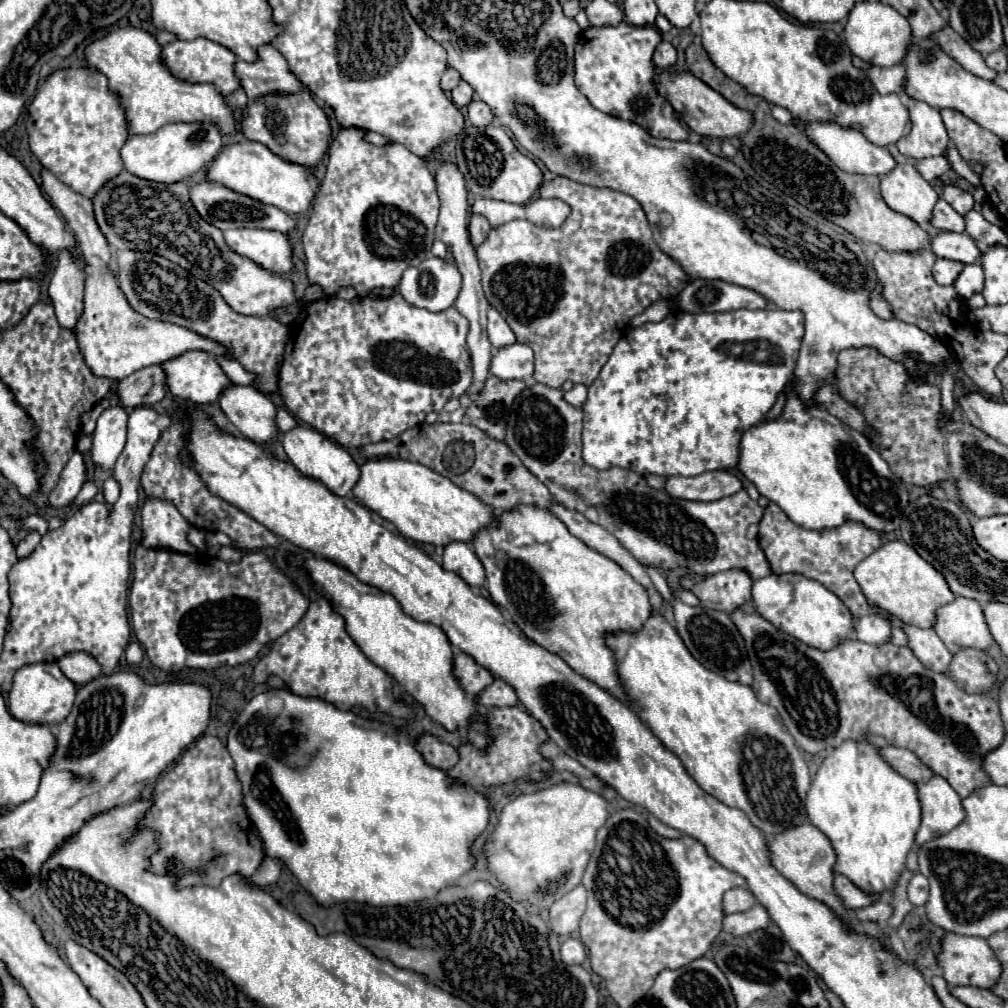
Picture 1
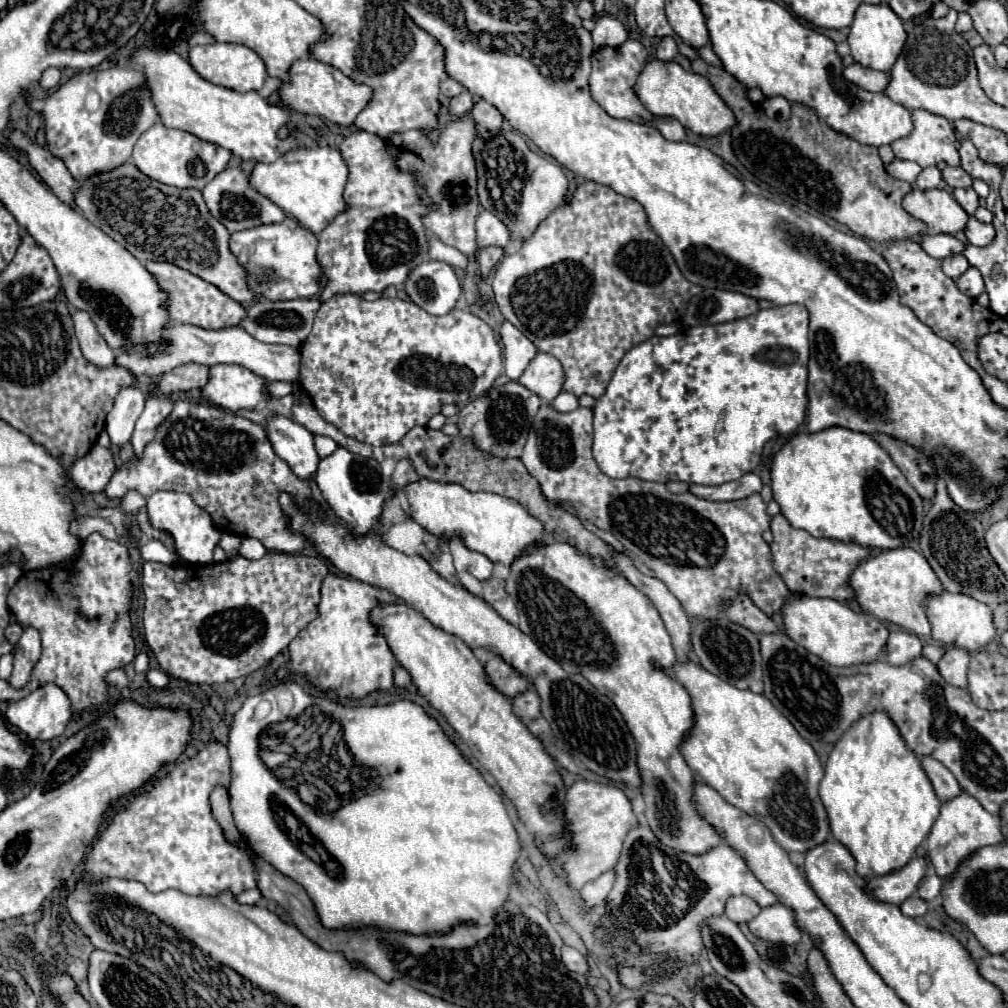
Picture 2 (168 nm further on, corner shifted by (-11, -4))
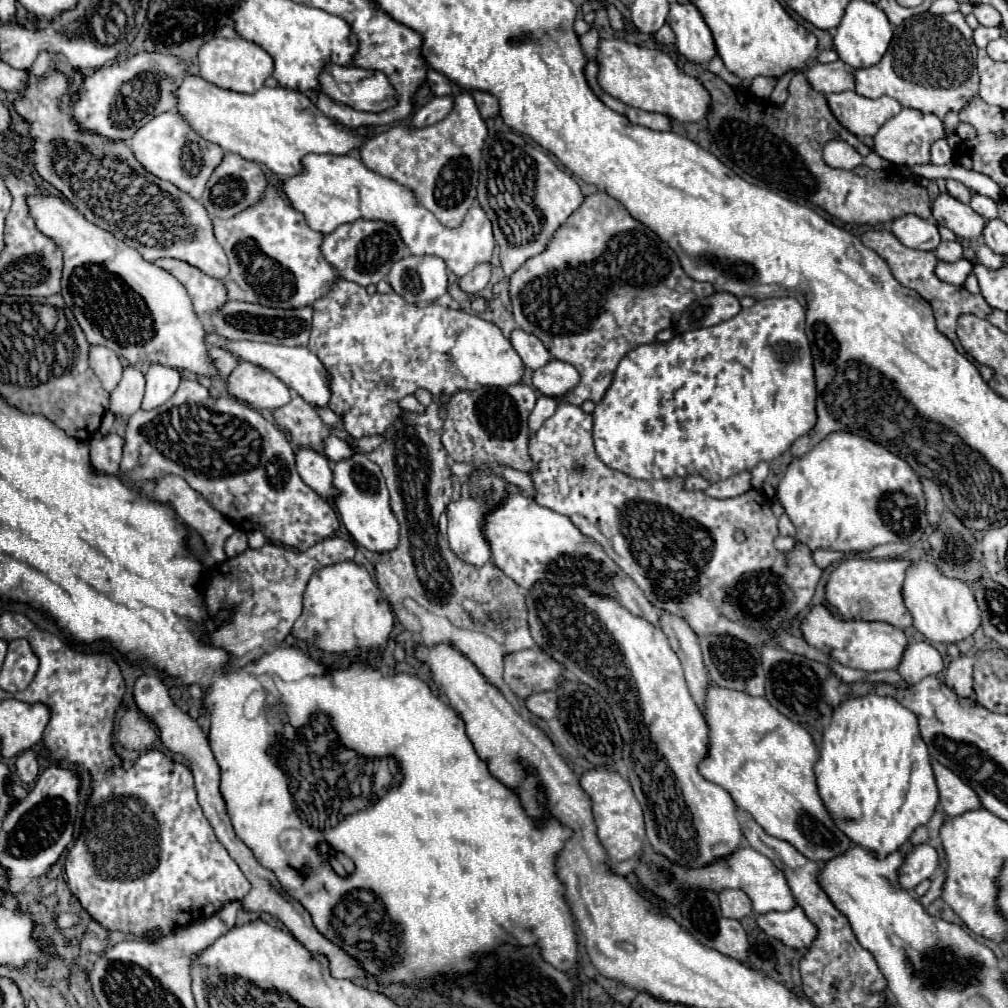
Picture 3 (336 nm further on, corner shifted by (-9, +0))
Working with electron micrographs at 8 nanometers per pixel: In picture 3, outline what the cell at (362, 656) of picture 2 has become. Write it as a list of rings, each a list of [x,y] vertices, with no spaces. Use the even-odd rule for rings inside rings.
[[[343,561],[319,569],[303,593],[303,613],[293,625],[295,639],[311,641],[327,653],[385,647],[393,629],[393,611],[363,565]]]

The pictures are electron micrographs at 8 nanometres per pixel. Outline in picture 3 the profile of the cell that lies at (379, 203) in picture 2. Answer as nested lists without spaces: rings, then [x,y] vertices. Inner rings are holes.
[[[355,221],[351,225],[339,225],[333,233],[325,235],[321,251],[343,279],[359,283],[363,287],[371,283],[377,285],[381,279],[387,277],[395,261],[409,255],[405,245],[401,245],[401,237],[397,237],[397,229],[393,229],[393,225],[385,225],[383,221]]]

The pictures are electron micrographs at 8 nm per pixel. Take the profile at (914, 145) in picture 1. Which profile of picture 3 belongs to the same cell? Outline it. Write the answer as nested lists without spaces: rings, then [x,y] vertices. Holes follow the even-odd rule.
[[[901,109],[895,117],[891,117],[873,137],[875,145],[873,145],[873,151],[895,163],[895,165],[927,165],[929,163],[929,147],[933,141],[945,137],[945,131],[943,131],[943,123],[939,117],[935,117],[933,113],[921,113],[921,111],[915,111],[915,109]]]

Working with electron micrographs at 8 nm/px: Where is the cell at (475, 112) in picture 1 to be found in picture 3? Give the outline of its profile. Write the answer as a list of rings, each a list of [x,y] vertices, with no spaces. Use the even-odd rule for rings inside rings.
[[[473,91],[473,97],[477,101],[481,117],[489,119],[489,117],[497,117],[499,115],[499,103],[497,103],[497,99],[491,93],[487,93],[487,91]]]

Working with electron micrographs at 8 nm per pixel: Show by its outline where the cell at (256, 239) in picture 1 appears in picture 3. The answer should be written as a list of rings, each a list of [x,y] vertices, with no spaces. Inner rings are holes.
[[[269,183],[263,199],[241,213],[229,219],[213,217],[213,235],[229,257],[229,273],[221,279],[229,299],[301,309],[327,295],[335,283],[335,269],[321,253],[323,235],[305,223],[277,185]]]

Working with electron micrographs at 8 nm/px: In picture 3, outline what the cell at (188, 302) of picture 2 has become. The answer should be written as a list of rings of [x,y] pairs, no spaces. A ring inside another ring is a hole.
[[[157,259],[155,263],[169,271],[187,289],[197,315],[209,315],[227,301],[227,293],[221,281],[209,277],[201,269],[179,259]]]

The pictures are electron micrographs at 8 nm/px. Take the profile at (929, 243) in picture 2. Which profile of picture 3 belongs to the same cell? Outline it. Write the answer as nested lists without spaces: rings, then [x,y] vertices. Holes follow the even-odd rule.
[[[903,215],[899,219],[891,221],[891,231],[893,235],[911,249],[925,249],[925,251],[935,251],[941,237],[937,231],[937,225],[933,221],[921,219],[917,215]]]

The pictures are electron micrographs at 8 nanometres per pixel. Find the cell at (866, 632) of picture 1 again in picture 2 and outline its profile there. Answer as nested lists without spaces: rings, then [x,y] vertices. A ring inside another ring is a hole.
[[[889,631],[887,643],[883,647],[883,659],[891,665],[905,665],[907,661],[921,657],[923,643],[917,635],[907,631]]]

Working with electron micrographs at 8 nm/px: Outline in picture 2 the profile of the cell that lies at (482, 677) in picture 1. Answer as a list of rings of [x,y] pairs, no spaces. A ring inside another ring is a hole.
[[[493,657],[489,659],[485,665],[485,675],[487,675],[487,681],[497,689],[501,691],[503,695],[507,697],[515,697],[517,693],[521,693],[523,689],[529,687],[529,681],[525,677],[521,677],[513,667],[509,667],[503,659],[499,657]]]

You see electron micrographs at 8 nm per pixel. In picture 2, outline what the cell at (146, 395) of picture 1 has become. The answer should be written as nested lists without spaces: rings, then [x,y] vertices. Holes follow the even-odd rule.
[[[179,365],[169,373],[163,373],[157,381],[159,395],[173,395],[181,391],[197,391],[207,383],[209,367],[205,365]]]

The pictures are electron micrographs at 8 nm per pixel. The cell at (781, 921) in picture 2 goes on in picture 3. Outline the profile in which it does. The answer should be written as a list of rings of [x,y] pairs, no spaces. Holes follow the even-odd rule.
[[[801,907],[785,913],[773,911],[759,915],[757,923],[769,937],[777,937],[793,949],[809,949],[817,937],[817,927],[807,919]]]

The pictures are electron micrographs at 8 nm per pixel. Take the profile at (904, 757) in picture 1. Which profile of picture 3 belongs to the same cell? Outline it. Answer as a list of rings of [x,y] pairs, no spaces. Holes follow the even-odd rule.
[[[933,761],[933,771],[939,787],[939,805],[949,817],[957,817],[983,807],[977,793],[969,785],[965,785],[953,771],[937,761]]]

